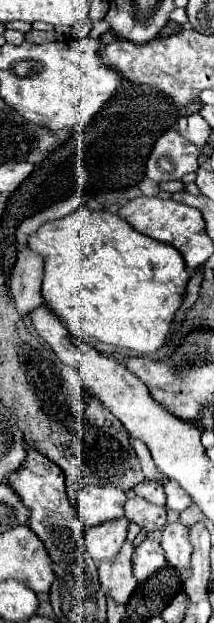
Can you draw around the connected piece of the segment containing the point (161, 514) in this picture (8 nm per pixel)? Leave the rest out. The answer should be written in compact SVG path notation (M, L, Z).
M133 496L125 502L125 518L147 532L153 532L167 524L167 510L165 506L155 506L139 496Z

